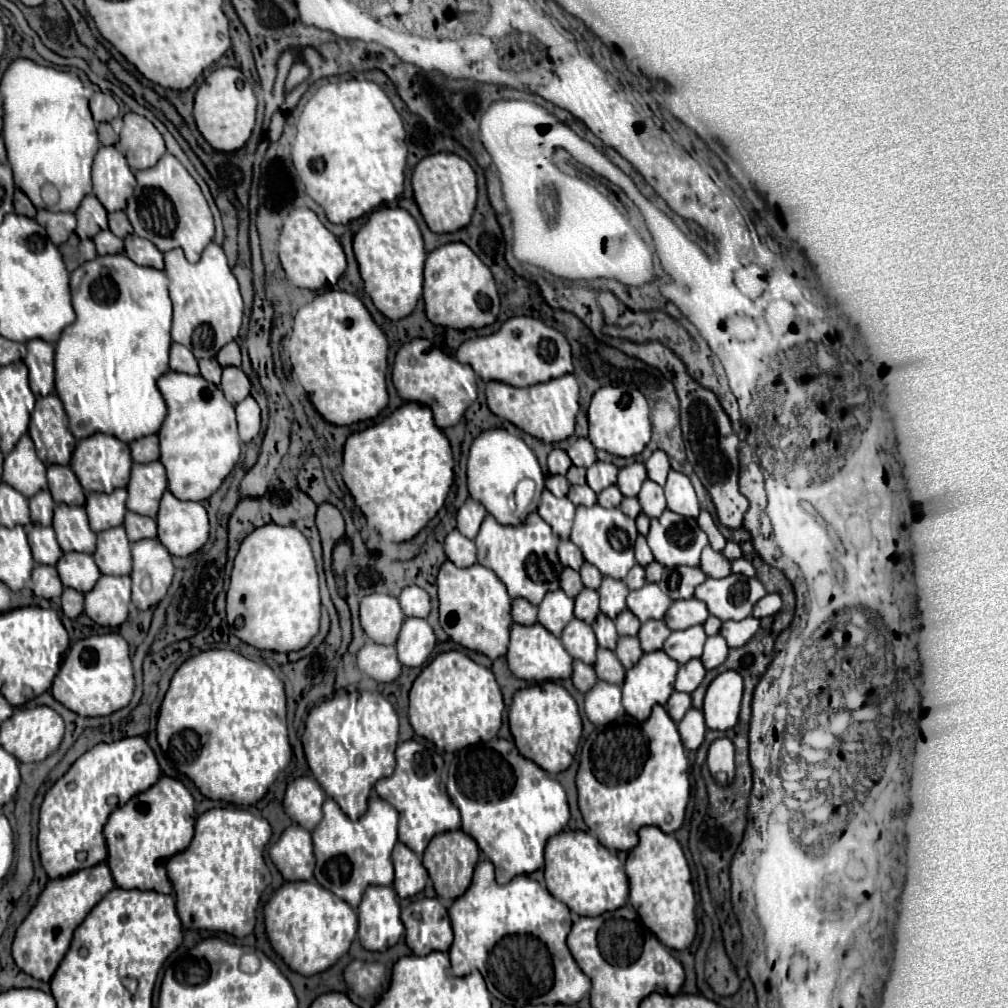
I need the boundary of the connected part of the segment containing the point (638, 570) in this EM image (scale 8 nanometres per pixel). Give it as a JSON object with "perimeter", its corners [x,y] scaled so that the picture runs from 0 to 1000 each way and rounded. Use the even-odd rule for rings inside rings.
{"perimeter":[[[630,561],[626,566],[624,566],[624,570],[620,572],[620,578],[622,578],[622,582],[628,586],[628,584],[636,584],[642,576],[640,576],[640,564],[636,563],[636,561]]]}

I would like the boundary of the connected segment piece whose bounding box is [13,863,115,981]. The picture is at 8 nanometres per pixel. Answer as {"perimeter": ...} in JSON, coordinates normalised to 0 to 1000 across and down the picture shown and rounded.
{"perimeter":[[[96,856],[92,860],[74,864],[64,872],[49,874],[43,886],[39,888],[35,900],[17,922],[13,934],[13,951],[17,959],[39,973],[51,973],[70,938],[74,922],[82,916],[86,906],[102,892],[102,888],[108,886],[112,880],[114,874],[106,856]]]}

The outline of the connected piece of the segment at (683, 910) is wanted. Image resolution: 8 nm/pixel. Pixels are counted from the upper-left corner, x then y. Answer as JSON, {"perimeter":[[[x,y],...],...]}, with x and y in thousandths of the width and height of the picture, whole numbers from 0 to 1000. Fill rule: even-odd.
{"perimeter":[[[638,820],[634,836],[620,856],[624,868],[624,894],[636,914],[664,941],[682,941],[691,928],[689,886],[686,878],[686,862],[670,828],[658,826],[654,820]]]}

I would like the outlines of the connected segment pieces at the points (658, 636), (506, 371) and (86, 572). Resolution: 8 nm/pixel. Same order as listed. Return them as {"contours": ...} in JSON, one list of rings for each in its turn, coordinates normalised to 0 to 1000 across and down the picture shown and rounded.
{"contours":[[[[644,616],[644,618],[636,620],[636,626],[632,632],[636,636],[638,646],[648,648],[648,646],[654,646],[658,642],[658,638],[664,630],[666,630],[666,624],[658,616]]],[[[507,314],[497,322],[493,330],[461,338],[453,346],[451,354],[455,360],[467,362],[469,368],[481,380],[497,378],[507,384],[525,384],[525,382],[541,380],[547,374],[551,376],[561,370],[568,370],[566,344],[559,334],[559,330],[527,314]]],[[[74,547],[64,549],[59,555],[57,566],[64,582],[70,582],[80,588],[88,588],[96,580],[96,574],[100,572],[100,566],[96,559],[92,559],[92,553]]]]}

